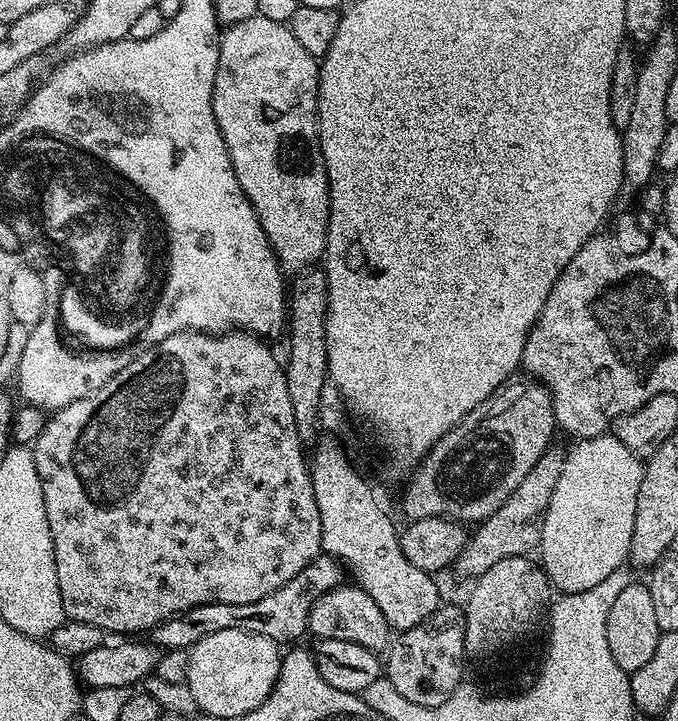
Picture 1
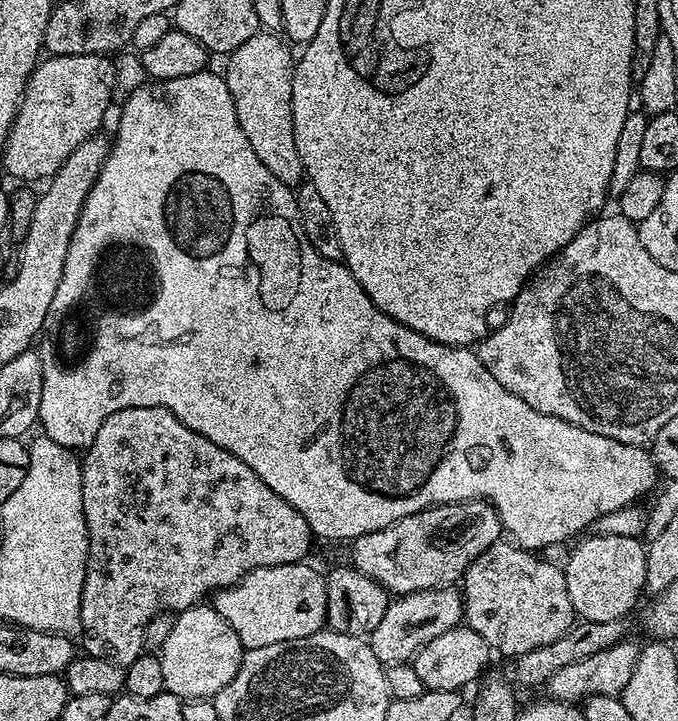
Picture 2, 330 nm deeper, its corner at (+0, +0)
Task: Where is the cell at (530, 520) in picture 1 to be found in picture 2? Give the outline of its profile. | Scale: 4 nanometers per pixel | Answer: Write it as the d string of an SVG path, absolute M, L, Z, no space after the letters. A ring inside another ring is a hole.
M445 586L418 590L405 596L396 596L389 603L386 614L382 614L382 622L374 626L370 634L370 643L374 650L374 658L385 666L390 664L407 664L412 657L426 648L438 634L446 634L446 630L457 627L464 614L464 601L455 587Z

